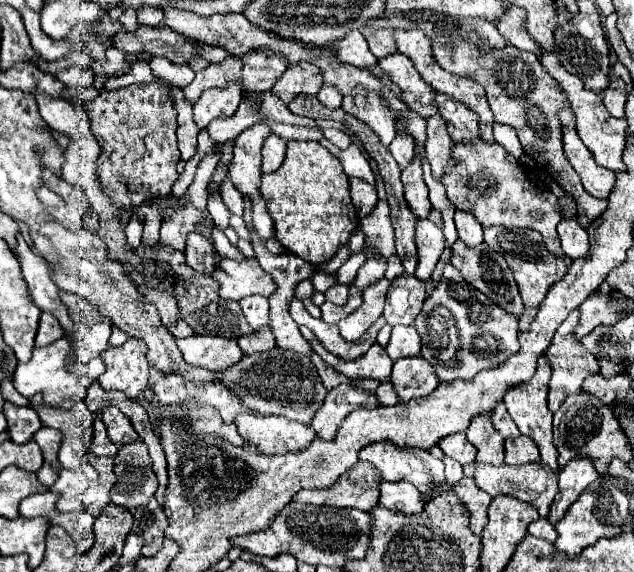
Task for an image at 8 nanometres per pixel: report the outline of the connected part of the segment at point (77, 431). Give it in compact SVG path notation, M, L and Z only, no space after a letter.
M35 404L33 408L41 416L43 426L57 428L63 434L63 444L59 450L59 462L63 468L79 468L85 462L91 446L91 424L93 414L87 404L75 404L71 410L53 408L47 404Z

